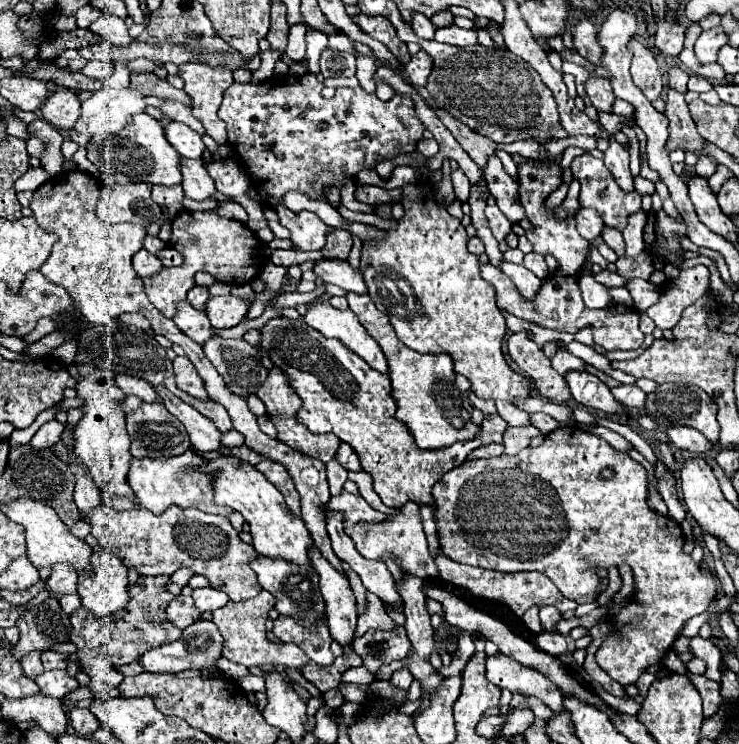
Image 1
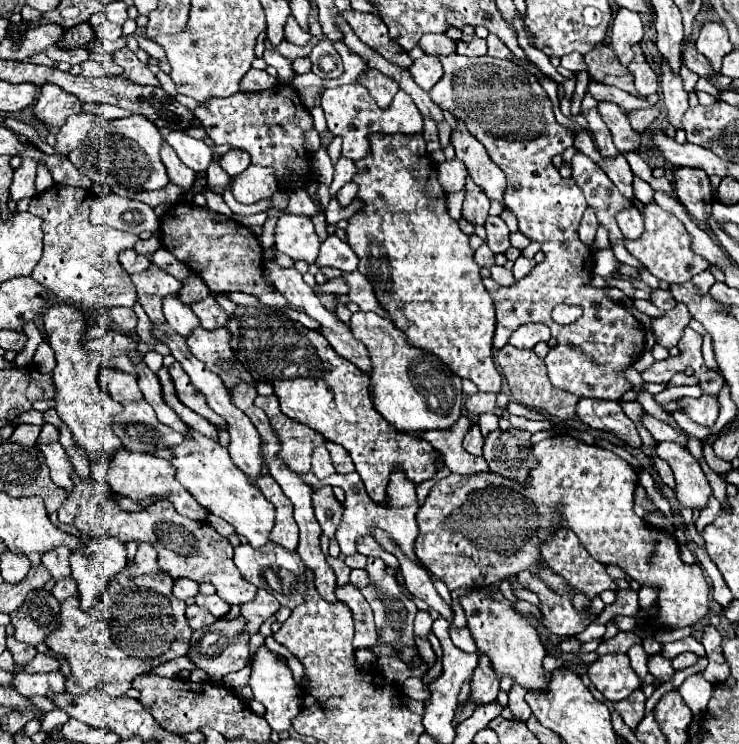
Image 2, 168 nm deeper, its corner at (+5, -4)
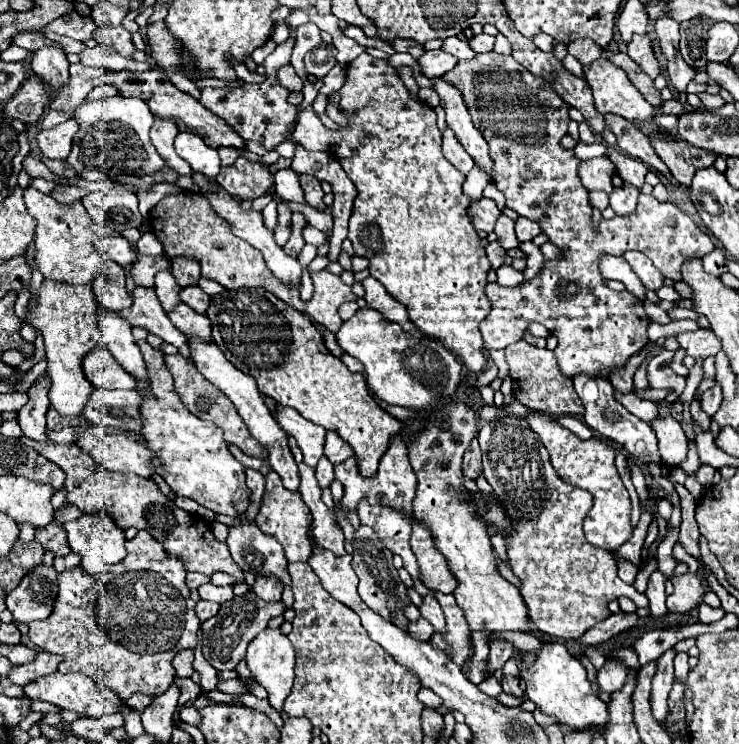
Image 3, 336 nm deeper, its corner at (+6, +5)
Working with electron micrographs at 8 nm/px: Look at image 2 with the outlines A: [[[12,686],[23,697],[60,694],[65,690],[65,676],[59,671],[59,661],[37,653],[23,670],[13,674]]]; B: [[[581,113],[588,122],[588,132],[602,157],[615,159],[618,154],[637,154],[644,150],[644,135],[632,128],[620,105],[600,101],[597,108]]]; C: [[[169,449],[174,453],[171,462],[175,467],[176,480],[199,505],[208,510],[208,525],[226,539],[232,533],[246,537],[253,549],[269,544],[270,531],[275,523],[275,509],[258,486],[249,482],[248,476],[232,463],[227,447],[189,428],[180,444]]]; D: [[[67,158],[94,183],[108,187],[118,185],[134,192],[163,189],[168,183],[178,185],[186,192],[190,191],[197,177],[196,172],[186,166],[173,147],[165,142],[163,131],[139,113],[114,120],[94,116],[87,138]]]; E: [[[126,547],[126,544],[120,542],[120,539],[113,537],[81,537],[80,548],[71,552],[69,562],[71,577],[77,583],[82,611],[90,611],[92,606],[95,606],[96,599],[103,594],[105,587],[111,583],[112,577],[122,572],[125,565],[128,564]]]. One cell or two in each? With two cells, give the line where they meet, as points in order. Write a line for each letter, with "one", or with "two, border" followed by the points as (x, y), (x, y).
A: two, border (58, 670), (34, 673), (23, 671)
B: two, border (597, 108), (596, 110), (611, 134), (613, 145), (619, 153)
C: two, border (209, 514), (211, 512), (220, 516), (236, 532)
D: two, border (164, 142), (160, 146), (159, 156), (171, 182)
E: one

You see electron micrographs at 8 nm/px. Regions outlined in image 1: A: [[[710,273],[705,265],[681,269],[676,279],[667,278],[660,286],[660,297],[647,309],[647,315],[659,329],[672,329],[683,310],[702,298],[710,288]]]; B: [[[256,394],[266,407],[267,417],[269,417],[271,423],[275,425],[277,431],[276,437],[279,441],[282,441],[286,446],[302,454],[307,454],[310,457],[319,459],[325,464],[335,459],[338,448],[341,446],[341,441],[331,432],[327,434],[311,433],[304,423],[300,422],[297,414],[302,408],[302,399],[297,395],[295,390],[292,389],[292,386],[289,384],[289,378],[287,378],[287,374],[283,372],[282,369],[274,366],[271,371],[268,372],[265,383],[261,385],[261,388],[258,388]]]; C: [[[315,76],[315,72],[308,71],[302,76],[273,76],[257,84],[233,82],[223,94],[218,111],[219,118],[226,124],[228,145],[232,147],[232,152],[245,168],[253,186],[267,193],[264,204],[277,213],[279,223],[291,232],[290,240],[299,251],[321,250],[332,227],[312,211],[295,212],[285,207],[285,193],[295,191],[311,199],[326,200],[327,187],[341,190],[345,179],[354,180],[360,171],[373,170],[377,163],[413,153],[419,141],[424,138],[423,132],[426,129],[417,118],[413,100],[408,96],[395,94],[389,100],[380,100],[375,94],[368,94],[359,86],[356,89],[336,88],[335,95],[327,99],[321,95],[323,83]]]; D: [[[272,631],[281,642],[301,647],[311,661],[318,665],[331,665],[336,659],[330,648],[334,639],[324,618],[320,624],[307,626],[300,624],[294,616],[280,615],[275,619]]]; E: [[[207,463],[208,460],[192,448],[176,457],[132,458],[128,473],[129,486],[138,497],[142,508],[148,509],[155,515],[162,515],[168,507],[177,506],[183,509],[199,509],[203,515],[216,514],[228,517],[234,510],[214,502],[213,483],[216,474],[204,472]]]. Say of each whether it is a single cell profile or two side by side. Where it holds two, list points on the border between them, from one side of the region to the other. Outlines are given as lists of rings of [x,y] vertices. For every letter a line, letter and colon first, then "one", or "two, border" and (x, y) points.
A: one
B: one
C: one
D: one
E: one

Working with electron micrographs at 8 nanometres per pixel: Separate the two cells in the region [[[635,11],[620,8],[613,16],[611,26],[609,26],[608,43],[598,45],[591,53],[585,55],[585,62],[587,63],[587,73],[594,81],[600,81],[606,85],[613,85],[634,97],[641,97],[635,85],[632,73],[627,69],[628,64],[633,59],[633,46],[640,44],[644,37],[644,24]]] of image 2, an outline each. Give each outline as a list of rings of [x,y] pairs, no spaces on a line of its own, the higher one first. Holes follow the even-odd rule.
[[[620,8],[609,26],[608,44],[617,53],[619,63],[628,66],[633,59],[633,46],[644,37],[644,24],[635,11]]]
[[[608,43],[598,45],[591,53],[587,53],[585,62],[587,63],[587,73],[592,80],[613,85],[634,97],[641,97],[634,85],[632,73],[627,66],[619,63],[617,53]]]

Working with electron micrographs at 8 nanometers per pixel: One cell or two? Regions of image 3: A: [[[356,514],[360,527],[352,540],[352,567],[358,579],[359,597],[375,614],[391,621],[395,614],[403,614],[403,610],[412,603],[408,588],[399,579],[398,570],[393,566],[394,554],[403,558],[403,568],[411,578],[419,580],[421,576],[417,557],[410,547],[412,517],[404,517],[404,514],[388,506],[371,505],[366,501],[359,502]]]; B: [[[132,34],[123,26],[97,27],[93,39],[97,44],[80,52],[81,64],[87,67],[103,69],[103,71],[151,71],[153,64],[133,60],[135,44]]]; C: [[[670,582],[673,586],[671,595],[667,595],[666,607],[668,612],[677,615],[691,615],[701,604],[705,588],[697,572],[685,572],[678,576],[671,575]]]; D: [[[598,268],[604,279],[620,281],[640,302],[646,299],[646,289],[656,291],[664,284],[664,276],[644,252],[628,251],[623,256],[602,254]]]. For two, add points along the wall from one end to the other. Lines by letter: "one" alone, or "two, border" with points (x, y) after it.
A: two, border (360, 525), (367, 525), (393, 555)
B: two, border (97, 43), (109, 45), (124, 57), (131, 59)
C: one
D: two, border (623, 256), (633, 272), (646, 288)

